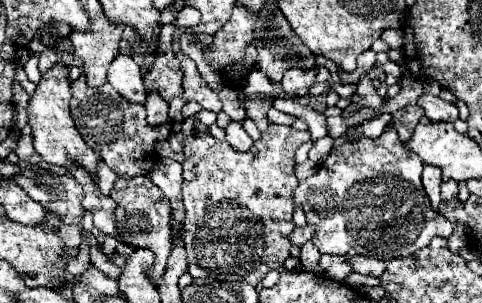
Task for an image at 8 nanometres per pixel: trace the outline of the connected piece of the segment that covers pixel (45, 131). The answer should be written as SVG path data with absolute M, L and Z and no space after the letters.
M56 62L46 74L42 74L42 80L38 82L34 94L28 100L28 124L32 128L32 136L34 136L34 148L36 152L50 164L58 164L68 168L70 172L76 170L78 166L88 170L92 176L96 176L96 166L100 162L100 156L96 156L96 152L84 144L80 132L74 126L74 120L70 116L70 82L66 78L68 68L60 62Z

